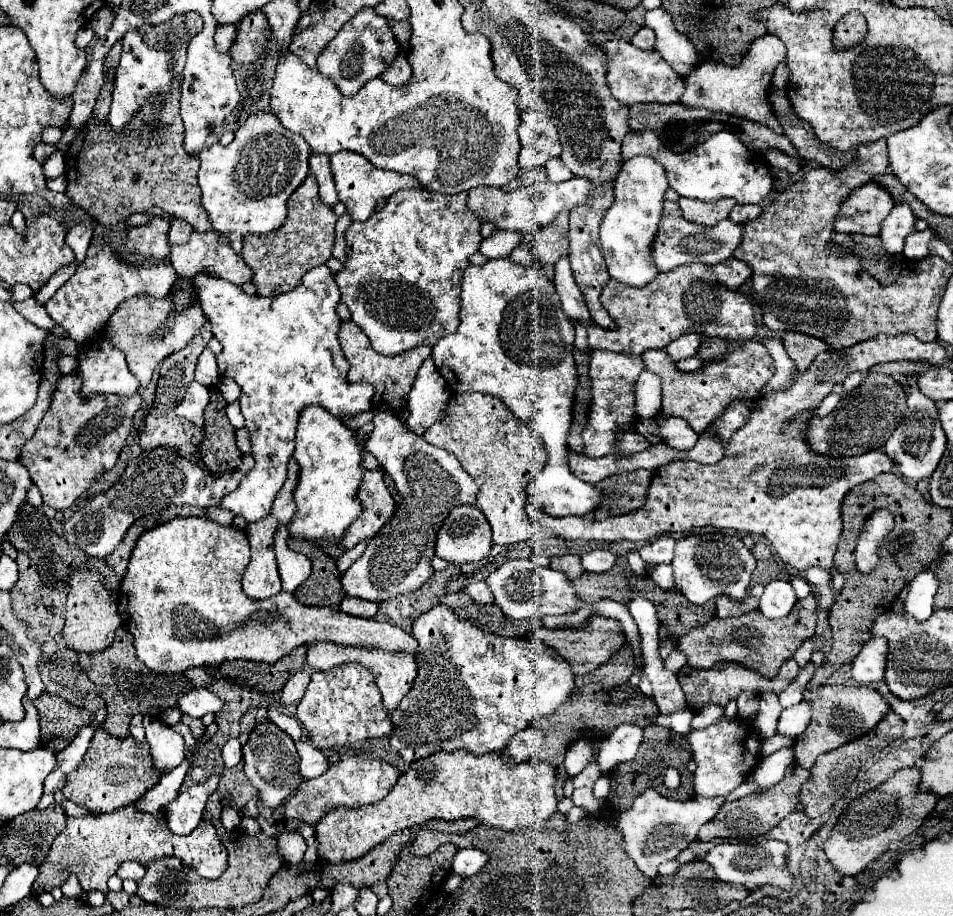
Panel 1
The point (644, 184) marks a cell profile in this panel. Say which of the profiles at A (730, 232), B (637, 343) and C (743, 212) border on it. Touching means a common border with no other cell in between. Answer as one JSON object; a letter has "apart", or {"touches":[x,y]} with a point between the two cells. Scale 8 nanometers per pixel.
{"A":{"touches":[654,238]},"B":{"touches":[631,285]},"C":"apart"}

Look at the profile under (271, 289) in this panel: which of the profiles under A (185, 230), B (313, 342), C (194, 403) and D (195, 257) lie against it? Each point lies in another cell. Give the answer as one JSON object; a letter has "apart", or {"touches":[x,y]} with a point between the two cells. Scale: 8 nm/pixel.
{"A":"apart","B":{"touches":[291,289]},"C":"apart","D":{"touches":[246,265]}}

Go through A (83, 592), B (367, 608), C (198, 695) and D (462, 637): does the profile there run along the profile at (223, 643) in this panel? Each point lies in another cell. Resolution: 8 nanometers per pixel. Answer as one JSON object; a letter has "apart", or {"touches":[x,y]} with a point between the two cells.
{"A":{"touches":[119,613]},"B":{"touches":[355,615]},"C":"apart","D":{"touches":[417,645]}}

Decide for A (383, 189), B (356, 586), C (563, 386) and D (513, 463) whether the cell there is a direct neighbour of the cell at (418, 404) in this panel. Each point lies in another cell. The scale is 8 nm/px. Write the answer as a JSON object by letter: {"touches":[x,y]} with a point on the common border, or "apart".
{"A":"apart","B":{"touches":[410,428]},"C":{"touches":[442,376]},"D":{"touches":[431,425]}}

